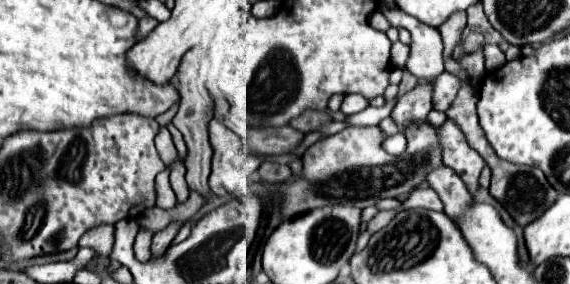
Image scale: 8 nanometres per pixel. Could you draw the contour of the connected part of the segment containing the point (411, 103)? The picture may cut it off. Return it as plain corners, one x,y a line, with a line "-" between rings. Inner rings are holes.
419,84
411,92
403,94
391,114
391,118
399,124
401,130
415,122
423,122
427,114
431,112
431,96
433,96
433,84

